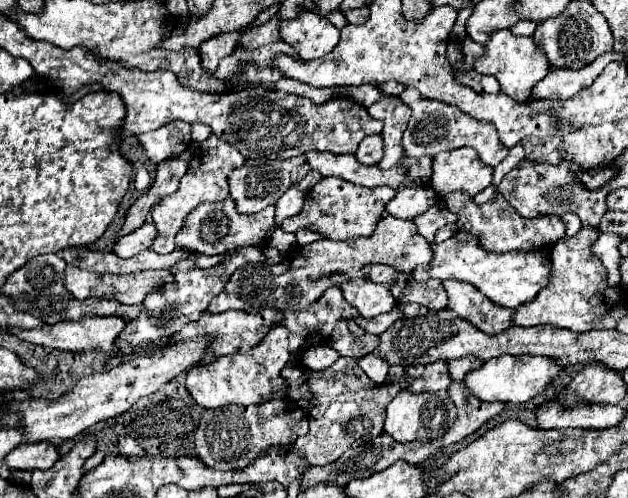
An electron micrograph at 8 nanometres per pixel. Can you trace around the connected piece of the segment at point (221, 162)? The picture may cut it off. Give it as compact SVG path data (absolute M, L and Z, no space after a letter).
M212 134L208 140L204 140L196 148L196 154L194 154L194 158L192 158L192 162L188 166L188 172L180 180L180 188L174 194L162 198L154 206L154 210L152 210L152 220L154 220L156 228L158 228L158 236L156 236L154 244L152 244L152 250L158 252L158 254L170 254L170 252L174 252L176 250L174 238L178 234L178 228L182 228L186 216L198 204L202 204L202 202L224 200L228 196L228 174L234 168L242 166L244 160L246 158L234 146L230 146L230 142L222 142L222 138L218 138L218 136Z

